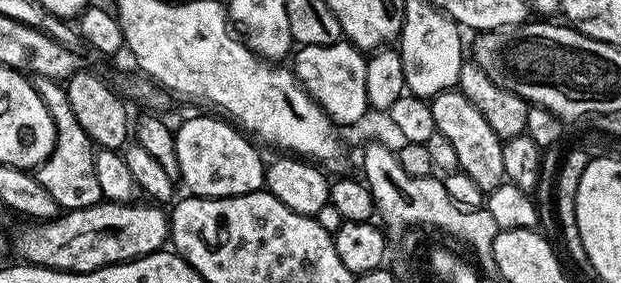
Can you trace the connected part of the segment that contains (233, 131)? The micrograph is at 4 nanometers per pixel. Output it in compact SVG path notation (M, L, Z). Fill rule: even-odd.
M187 116L175 132L181 184L183 181L190 188L187 190L196 197L235 197L259 192L266 179L266 165L254 150L255 142L229 120L218 117Z

